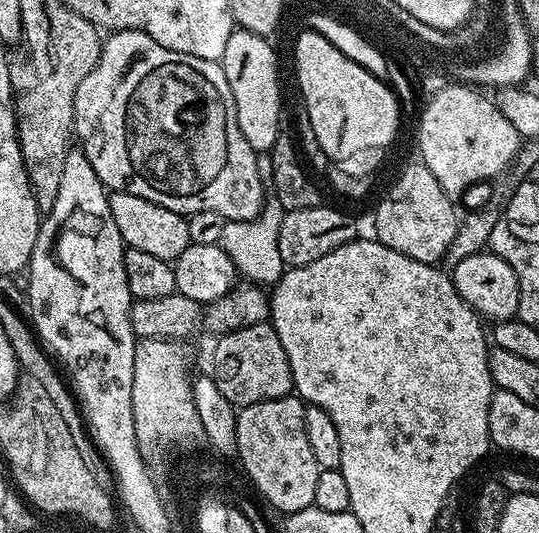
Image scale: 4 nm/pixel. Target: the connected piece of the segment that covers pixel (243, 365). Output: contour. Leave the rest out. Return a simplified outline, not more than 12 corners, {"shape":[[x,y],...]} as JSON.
{"shape":[[271,322],[219,336],[210,376],[234,408],[293,394]]}

